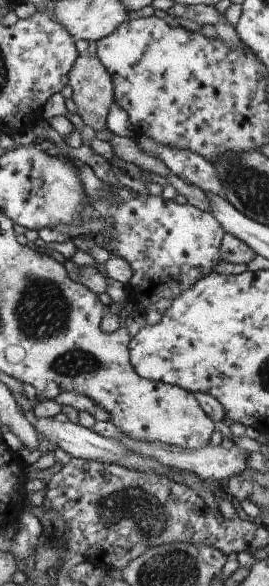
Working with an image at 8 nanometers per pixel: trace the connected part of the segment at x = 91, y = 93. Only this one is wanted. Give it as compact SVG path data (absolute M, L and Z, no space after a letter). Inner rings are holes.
M78 54L73 67L69 70L68 84L71 85L72 99L77 106L83 122L91 126L95 133L106 127L109 108L114 101L114 87L111 75L97 56Z

